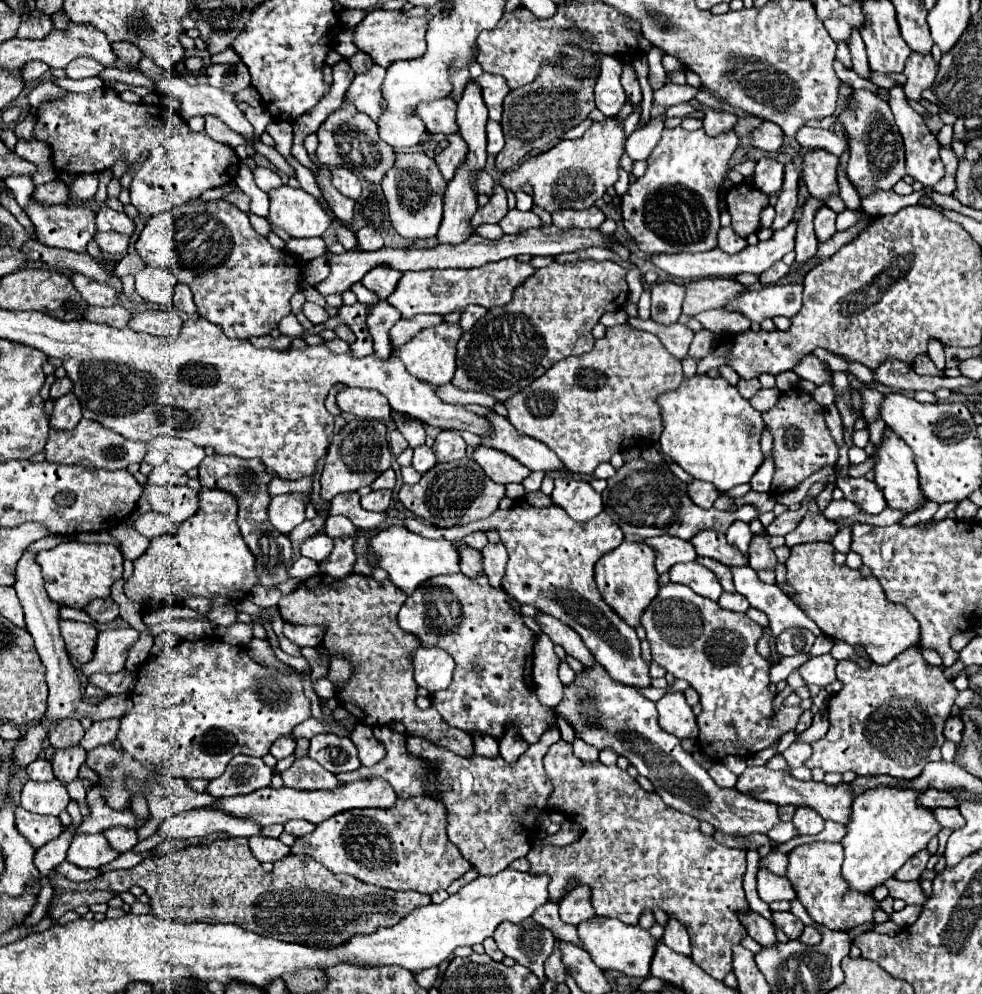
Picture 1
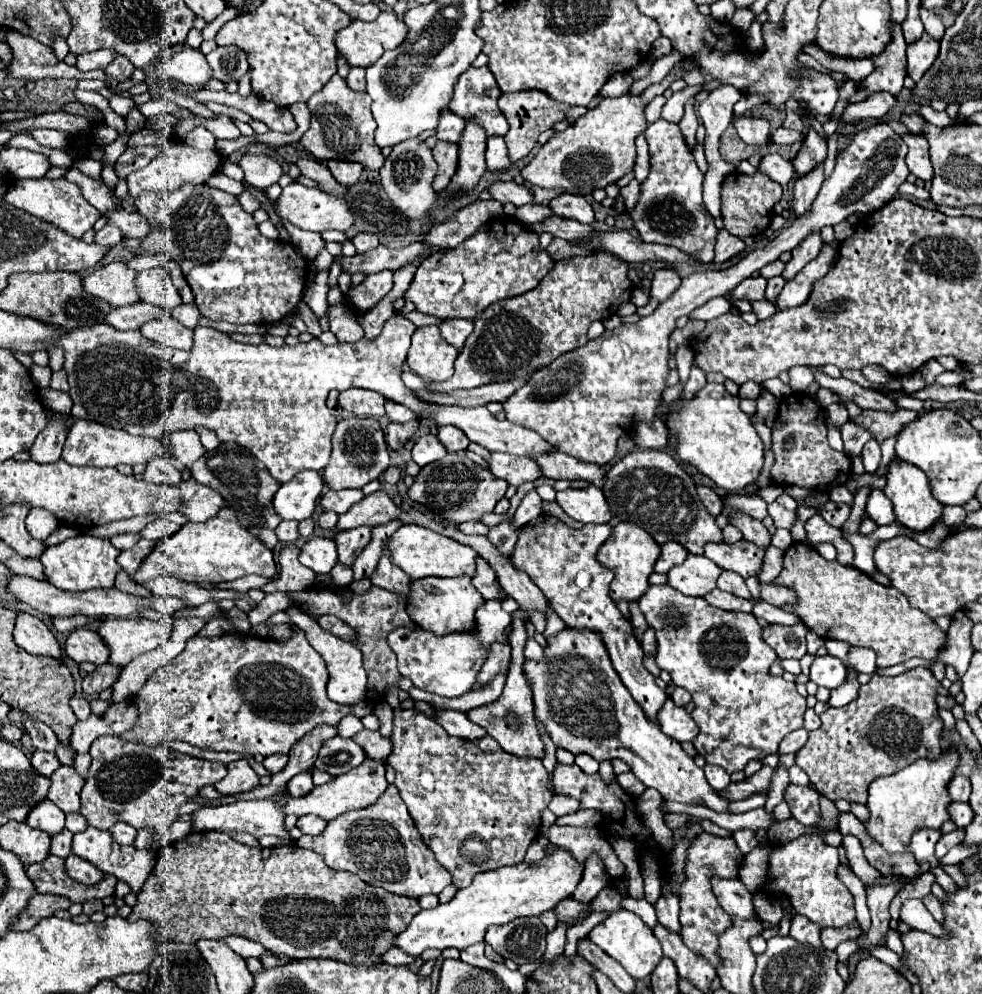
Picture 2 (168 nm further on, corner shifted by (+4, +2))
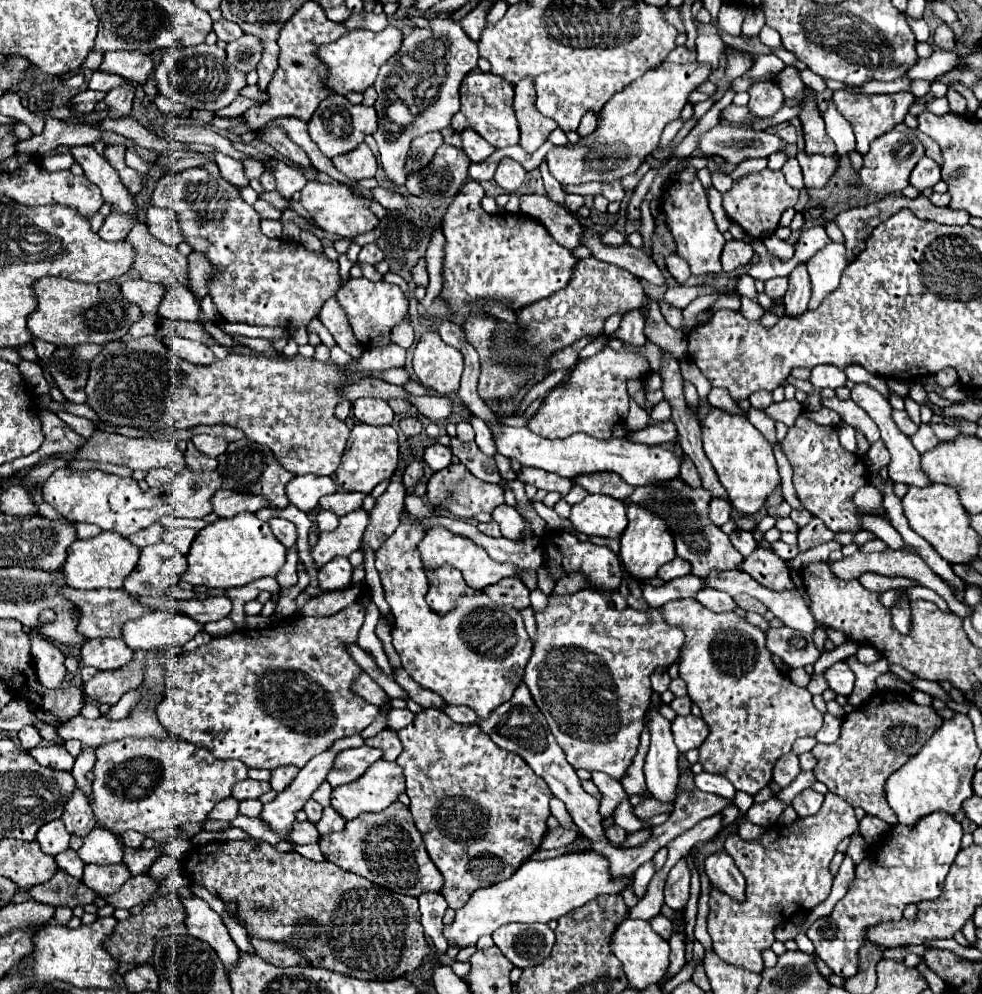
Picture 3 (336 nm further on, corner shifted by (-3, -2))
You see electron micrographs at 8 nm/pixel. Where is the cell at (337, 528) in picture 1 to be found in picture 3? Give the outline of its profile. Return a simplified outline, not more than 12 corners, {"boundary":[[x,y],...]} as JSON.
{"boundary":[[333,512],[317,514],[319,530],[335,530],[339,518]]}

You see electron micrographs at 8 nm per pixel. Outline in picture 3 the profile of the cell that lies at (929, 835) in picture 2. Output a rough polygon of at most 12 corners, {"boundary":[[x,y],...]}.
{"boundary":[[943,810],[893,826],[855,866],[837,924],[807,928],[841,978],[867,930],[939,898],[961,850]]}

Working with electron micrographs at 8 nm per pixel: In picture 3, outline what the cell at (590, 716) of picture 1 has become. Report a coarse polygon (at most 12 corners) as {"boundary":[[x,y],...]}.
{"boundary":[[547,598],[525,686],[573,768],[621,780],[685,634]]}

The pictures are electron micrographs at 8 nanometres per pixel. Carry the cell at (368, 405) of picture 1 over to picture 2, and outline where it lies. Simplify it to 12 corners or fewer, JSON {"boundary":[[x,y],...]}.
{"boundary":[[372,390],[340,392],[338,404],[352,416],[384,416],[384,398]]}

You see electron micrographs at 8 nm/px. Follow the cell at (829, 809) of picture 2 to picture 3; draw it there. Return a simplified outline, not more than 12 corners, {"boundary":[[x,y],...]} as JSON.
{"boundary":[[829,792],[817,814],[753,842],[725,838],[745,902],[709,888],[707,932],[761,972],[773,930],[829,896],[829,862],[855,834]]}

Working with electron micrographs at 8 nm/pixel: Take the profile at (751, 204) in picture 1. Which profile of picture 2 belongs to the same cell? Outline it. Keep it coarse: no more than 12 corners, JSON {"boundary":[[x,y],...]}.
{"boundary":[[756,172],[722,182],[724,228],[762,234],[782,186]]}

